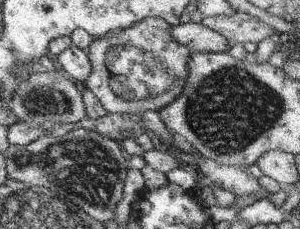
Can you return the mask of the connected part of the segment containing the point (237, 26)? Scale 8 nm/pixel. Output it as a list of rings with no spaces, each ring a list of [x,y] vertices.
[[[235,16],[202,17],[200,23],[218,32],[222,37],[225,37],[231,45],[237,42],[239,42],[239,44],[245,42],[257,44],[276,32],[272,27],[269,27],[266,23],[259,21],[259,19],[255,17],[244,21],[238,20]]]

